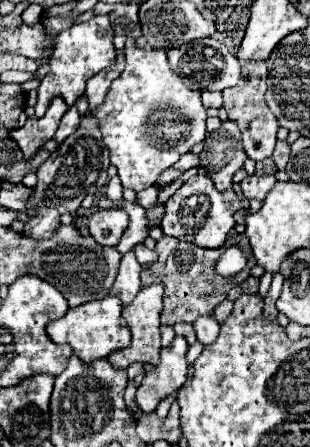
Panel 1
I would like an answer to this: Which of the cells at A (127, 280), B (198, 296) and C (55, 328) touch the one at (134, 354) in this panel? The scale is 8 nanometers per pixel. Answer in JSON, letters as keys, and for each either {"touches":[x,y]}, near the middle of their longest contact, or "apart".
{"A":{"touches":[133,298]},"B":{"touches":[162,299]},"C":{"touches":[129,331]}}

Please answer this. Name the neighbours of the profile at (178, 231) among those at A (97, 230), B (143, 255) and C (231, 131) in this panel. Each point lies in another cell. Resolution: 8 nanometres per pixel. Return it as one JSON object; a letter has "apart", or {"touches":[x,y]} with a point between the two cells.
{"A":"apart","B":"apart","C":{"touches":[213,182]}}

